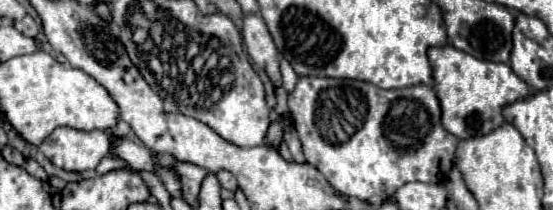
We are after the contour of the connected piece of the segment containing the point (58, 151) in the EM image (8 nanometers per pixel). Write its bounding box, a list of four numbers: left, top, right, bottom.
[39,127,109,171]

